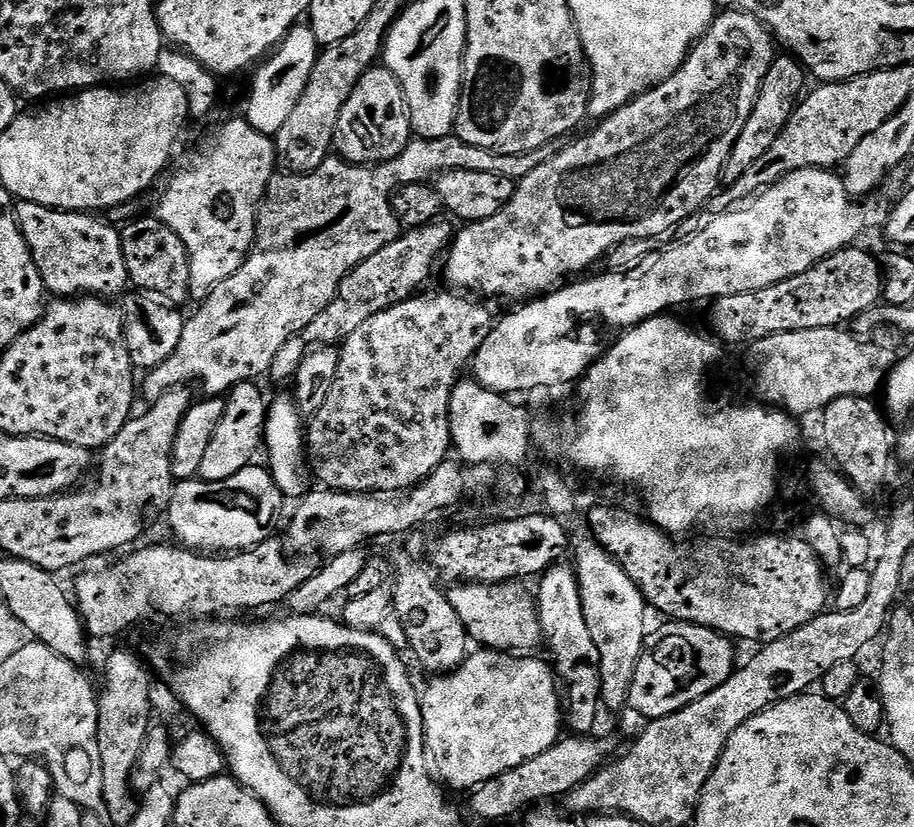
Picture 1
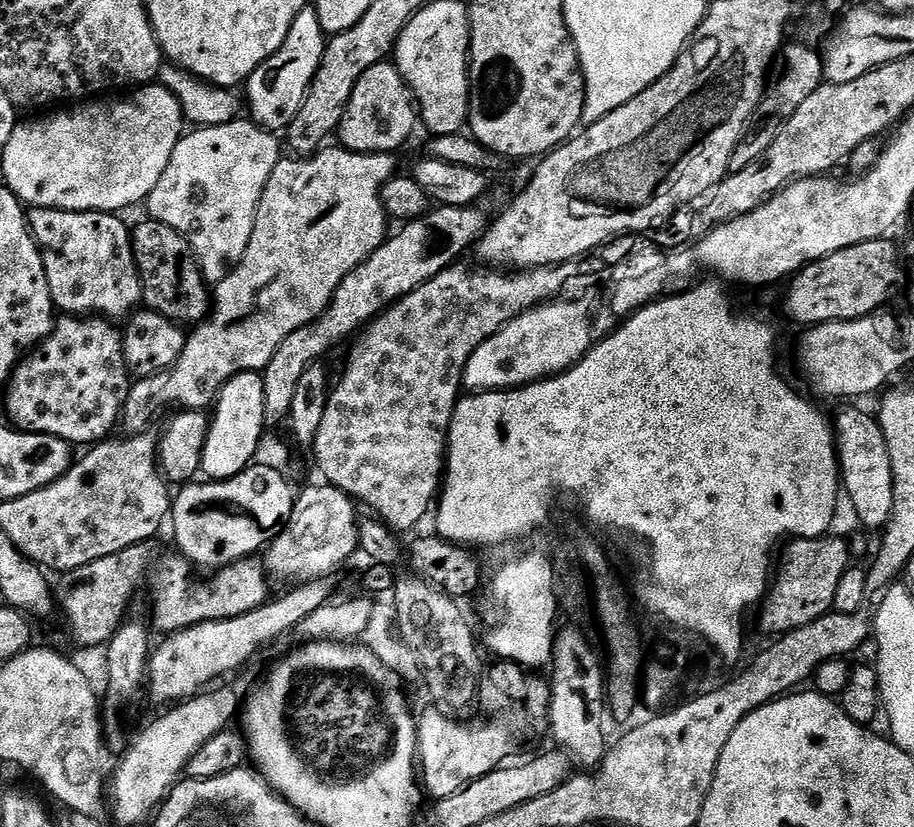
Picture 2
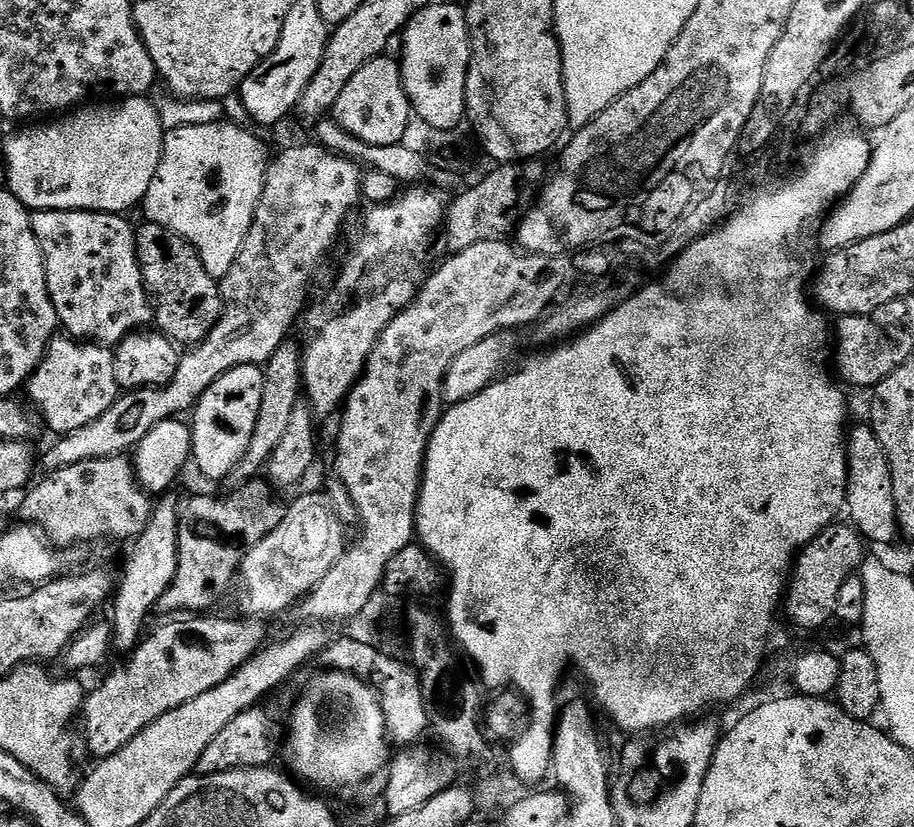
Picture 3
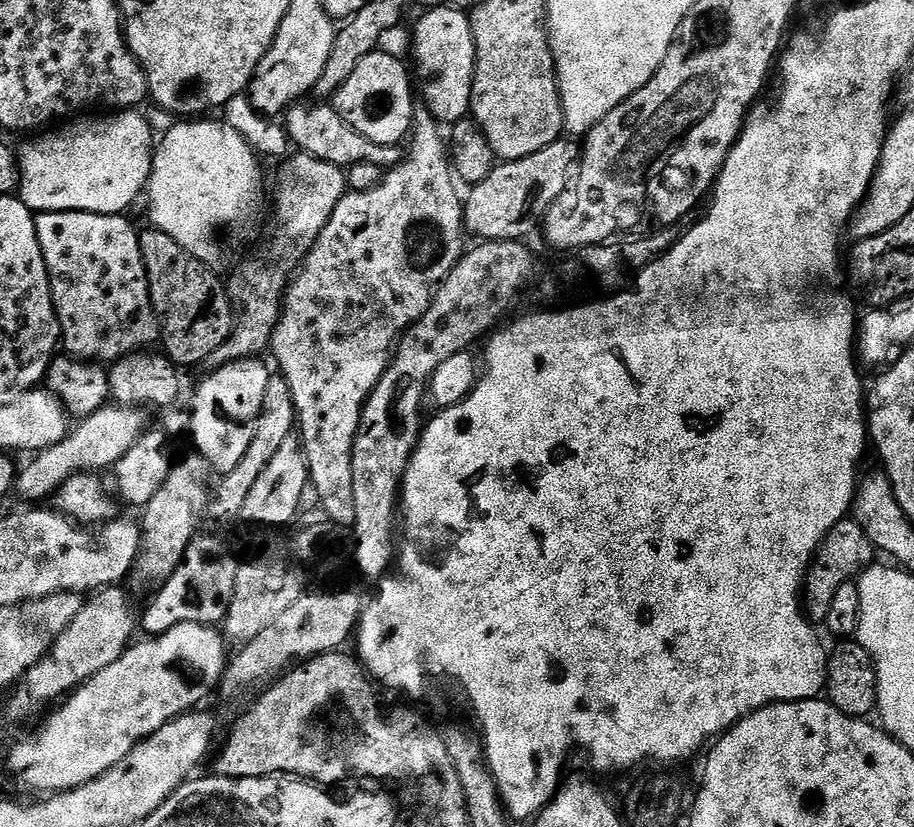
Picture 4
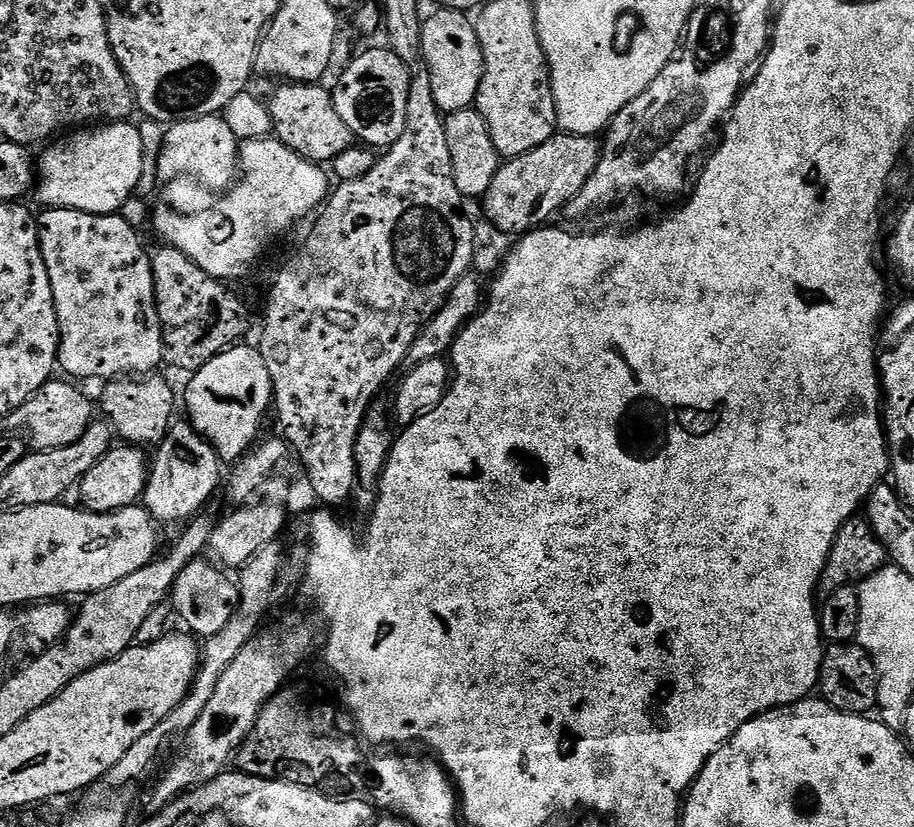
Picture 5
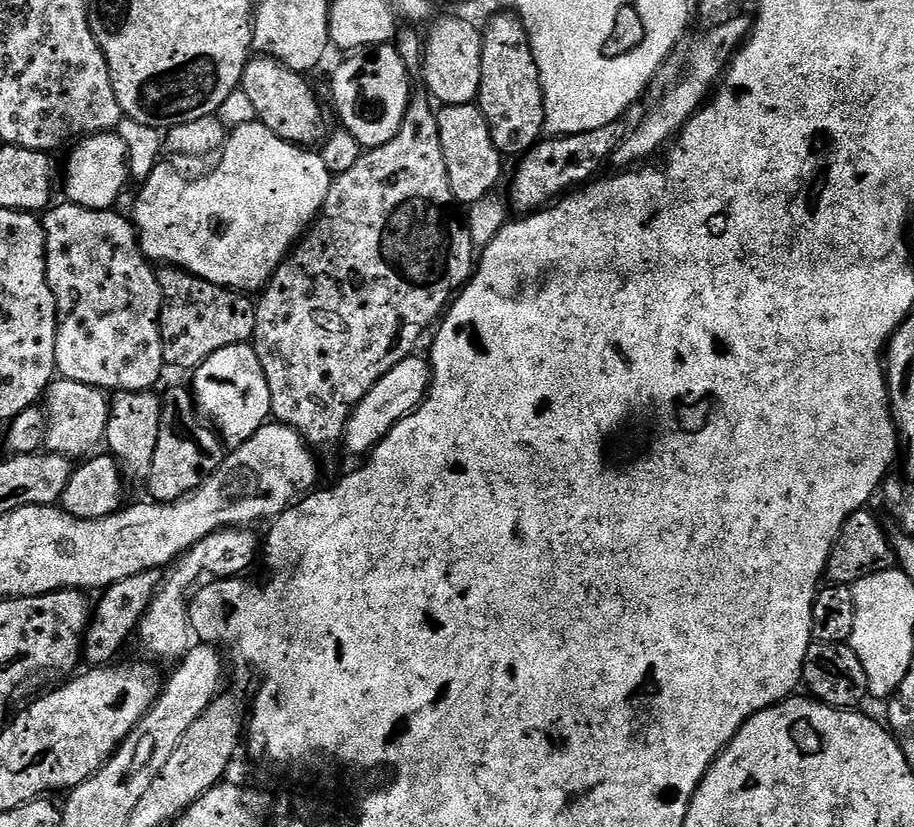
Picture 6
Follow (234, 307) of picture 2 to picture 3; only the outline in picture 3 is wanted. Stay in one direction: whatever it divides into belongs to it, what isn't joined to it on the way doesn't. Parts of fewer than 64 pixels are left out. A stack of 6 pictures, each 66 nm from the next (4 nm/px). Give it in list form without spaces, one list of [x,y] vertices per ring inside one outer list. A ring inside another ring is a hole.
[[[312,144],[288,148],[277,156],[275,153],[274,159],[269,163],[262,198],[246,234],[246,242],[242,242],[242,250],[234,266],[230,266],[230,274],[226,274],[223,280],[219,281],[224,309],[210,334],[189,351],[192,352],[189,356],[188,353],[181,355],[174,378],[163,388],[133,388],[125,391],[116,399],[114,406],[110,406],[110,410],[106,410],[102,418],[98,418],[98,422],[90,422],[90,426],[82,426],[82,430],[74,430],[68,436],[59,437],[55,441],[57,444],[42,456],[42,468],[45,468],[45,473],[51,474],[60,468],[74,466],[74,462],[131,453],[136,445],[142,442],[142,438],[146,438],[146,434],[150,434],[150,430],[158,426],[158,422],[166,422],[184,414],[180,412],[191,413],[202,394],[206,394],[206,390],[214,386],[214,382],[218,382],[222,374],[238,366],[267,364],[274,350],[278,350],[278,346],[282,346],[289,339],[288,331],[295,324],[297,327],[309,303],[308,287],[311,286],[316,271],[323,266],[324,255],[335,246],[336,239],[344,228],[344,219],[351,214],[352,207],[362,200],[362,172],[357,161],[347,160],[345,156],[338,156],[335,152]]]

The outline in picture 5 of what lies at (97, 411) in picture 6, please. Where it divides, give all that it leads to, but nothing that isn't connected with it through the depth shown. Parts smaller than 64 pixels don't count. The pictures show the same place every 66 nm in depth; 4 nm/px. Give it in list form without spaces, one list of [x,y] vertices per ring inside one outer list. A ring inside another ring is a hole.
[[[64,378],[48,380],[40,387],[38,394],[34,394],[18,410],[14,410],[6,417],[6,424],[9,424],[12,427],[9,429],[12,430],[28,428],[26,439],[38,452],[54,450],[78,442],[82,434],[86,434],[86,430],[94,423],[94,416],[92,416],[94,404],[93,401],[92,404],[88,401],[88,396],[82,389],[75,386],[80,387]]]

